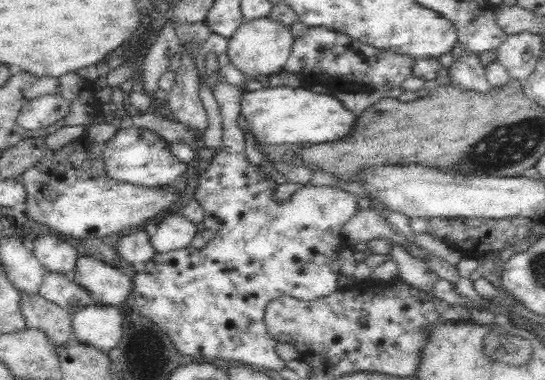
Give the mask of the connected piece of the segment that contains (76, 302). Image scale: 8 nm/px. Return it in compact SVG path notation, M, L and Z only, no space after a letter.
M45 273L39 295L72 314L93 303L91 294L83 286L60 273Z

